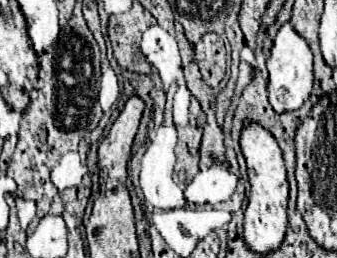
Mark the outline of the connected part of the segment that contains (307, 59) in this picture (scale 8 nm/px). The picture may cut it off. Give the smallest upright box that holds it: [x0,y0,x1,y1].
[267,23,313,113]

